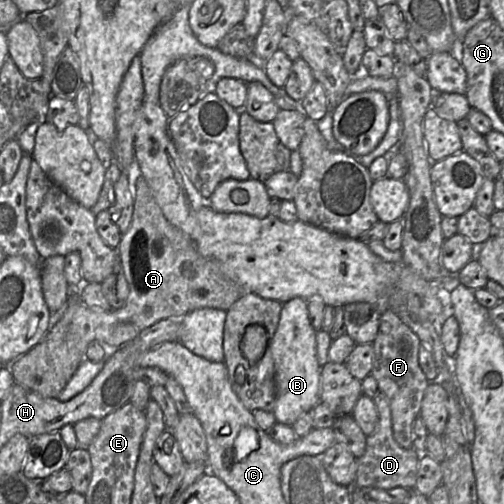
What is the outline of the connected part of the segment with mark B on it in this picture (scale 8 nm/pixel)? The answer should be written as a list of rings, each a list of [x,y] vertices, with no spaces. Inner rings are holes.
[[[295,297],[282,304],[279,323],[271,344],[276,386],[273,414],[278,423],[292,426],[303,413],[311,411],[320,402],[322,367],[317,360],[316,333],[310,322],[306,299]]]

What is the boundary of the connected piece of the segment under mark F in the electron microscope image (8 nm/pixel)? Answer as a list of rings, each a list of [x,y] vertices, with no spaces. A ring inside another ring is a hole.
[[[391,308],[380,314],[379,330],[373,341],[374,358],[372,376],[389,400],[393,437],[405,449],[413,448],[412,426],[419,416],[421,402],[429,384],[419,364],[420,339]]]

